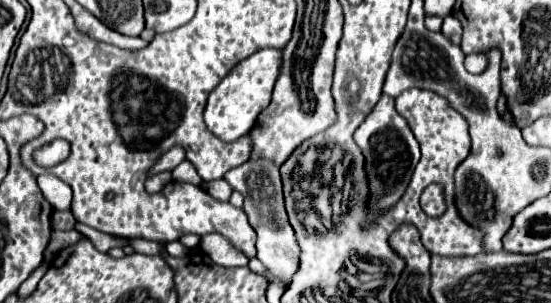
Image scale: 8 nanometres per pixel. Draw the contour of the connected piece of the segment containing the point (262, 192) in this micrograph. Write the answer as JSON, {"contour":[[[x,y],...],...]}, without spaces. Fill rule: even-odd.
{"contour":[[[247,161],[239,167],[229,169],[225,173],[225,181],[245,197],[243,211],[257,233],[257,259],[275,279],[281,279],[291,285],[291,277],[299,269],[301,247],[285,211],[279,169],[271,161]]]}

